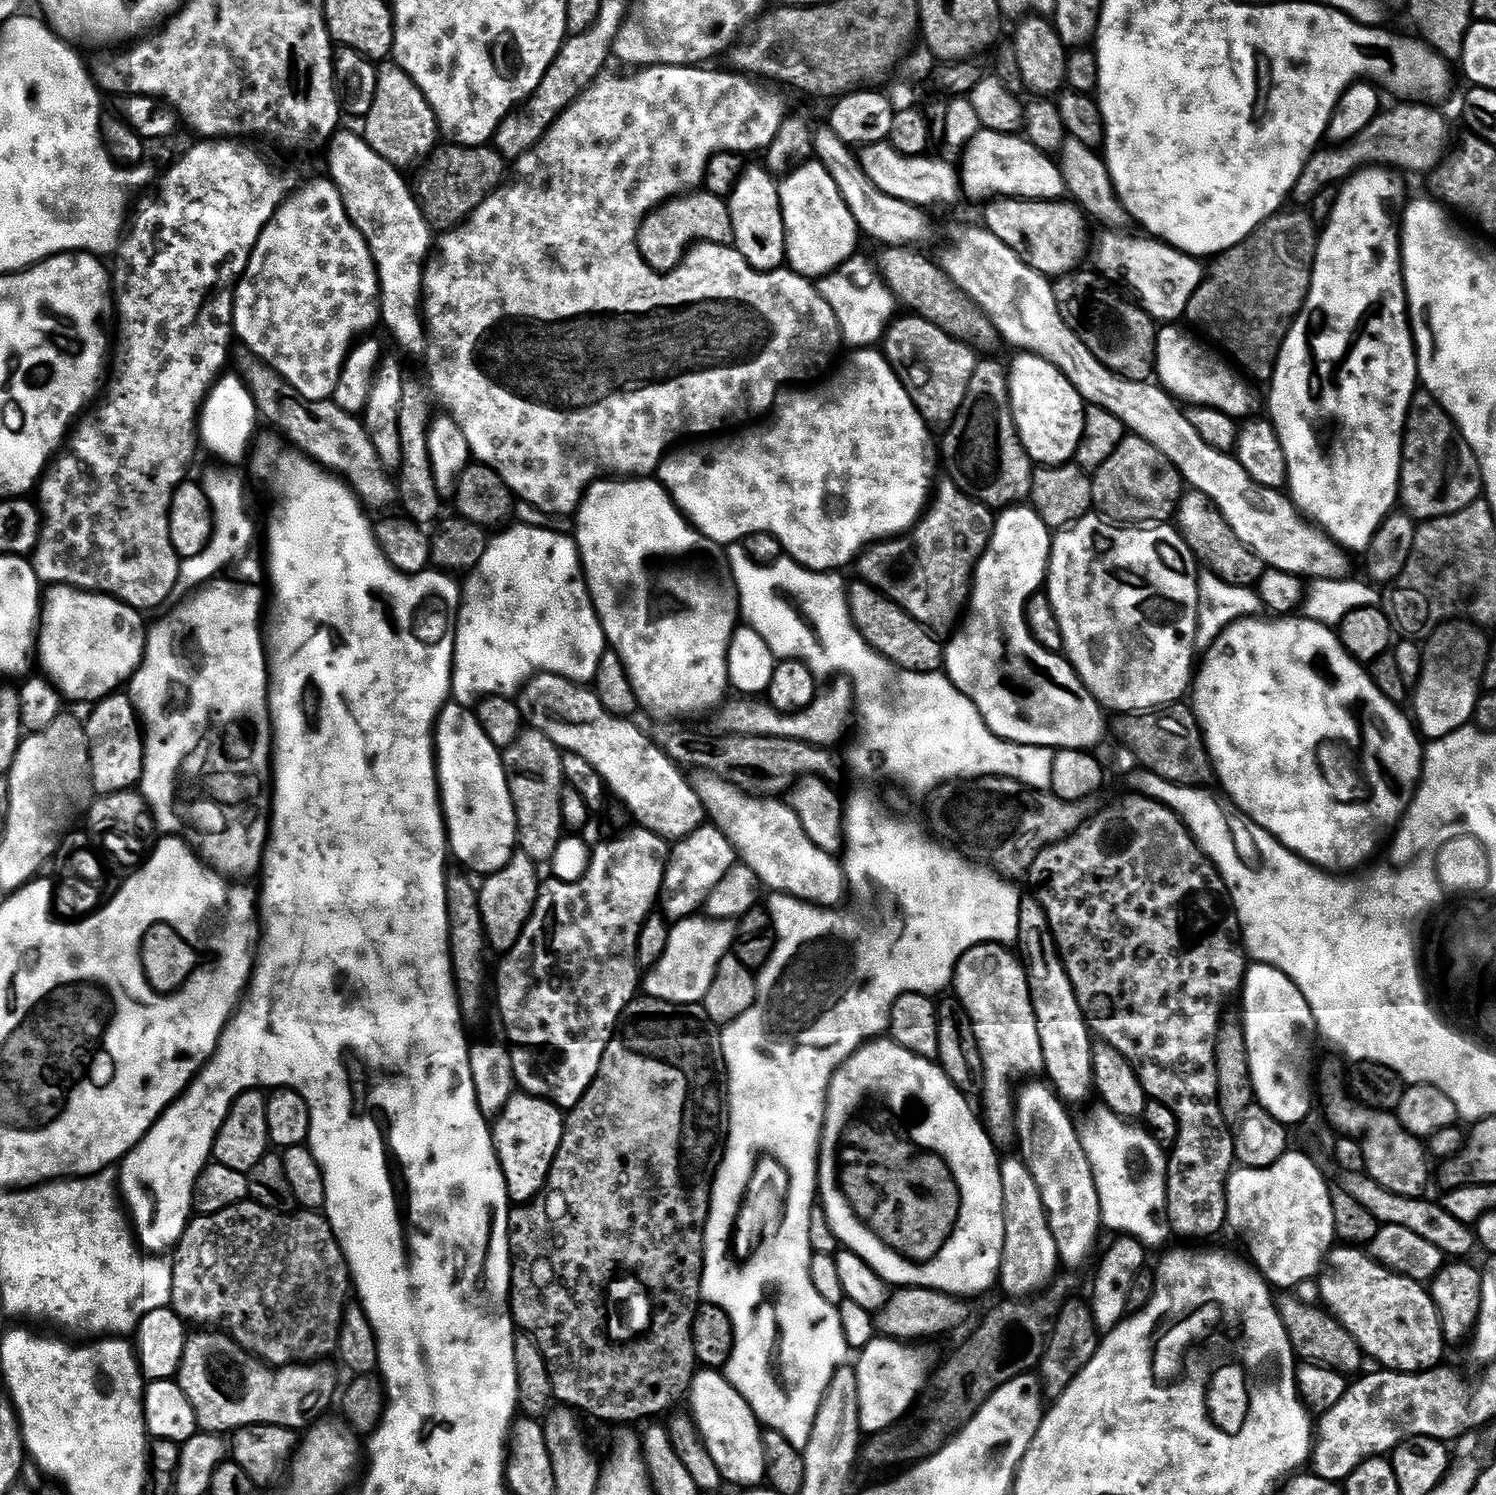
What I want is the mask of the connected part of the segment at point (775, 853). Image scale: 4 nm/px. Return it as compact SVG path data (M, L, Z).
M706 778L698 784L698 791L707 819L726 834L735 845L739 859L754 870L765 889L772 888L768 890L782 896L795 896L797 900L822 908L835 909L843 905L840 903L844 900L846 877L841 861L810 842L810 834L802 830L802 822L798 822L791 803L780 798L749 796L728 780Z

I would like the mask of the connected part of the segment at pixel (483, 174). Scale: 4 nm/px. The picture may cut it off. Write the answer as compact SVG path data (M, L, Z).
M461 144L447 147L435 149L430 161L423 167L420 181L414 184L416 199L420 201L424 217L440 234L459 228L506 180L506 161L495 147L463 148Z

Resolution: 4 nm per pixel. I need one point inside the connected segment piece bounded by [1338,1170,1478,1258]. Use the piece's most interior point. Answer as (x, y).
(1421, 1216)

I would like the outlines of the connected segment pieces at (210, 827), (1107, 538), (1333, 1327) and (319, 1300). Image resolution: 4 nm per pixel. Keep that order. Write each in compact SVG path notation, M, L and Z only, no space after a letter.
M217 578L212 583L205 585L199 589L194 595L191 595L185 604L174 609L173 612L165 611L160 621L156 625L147 629L148 641L144 643L144 661L140 663L139 670L132 675L130 681L130 695L132 697L132 705L136 707L136 715L140 717L144 738L144 769L142 770L142 778L140 779L139 791L144 791L144 800L152 807L152 812L156 815L156 824L161 828L164 834L180 834L183 839L187 840L196 850L197 856L204 861L209 867L216 869L222 874L240 874L242 876L252 876L261 871L264 862L264 848L268 845L268 830L272 819L272 794L274 791L274 733L272 731L272 711L268 705L268 653L266 651L266 636L262 631L262 617L266 612L266 600L264 604L264 592L256 584L235 584L232 580L224 580L228 578Z
M1089 514L1078 521L1078 523L1072 525L1071 528L1066 528L1055 533L1052 542L1052 556L1048 559L1048 578L1046 581L1046 591L1050 602L1054 606L1054 614L1058 618L1060 623L1060 629L1062 630L1062 638L1064 639L1064 652L1066 653L1066 659L1069 664L1072 665L1072 669L1080 675L1081 682L1087 686L1092 692L1092 697L1097 700L1097 702L1103 706L1105 709L1111 710L1113 708L1116 712L1124 712L1123 714L1139 714L1142 712L1151 712L1153 710L1164 710L1169 706L1175 705L1177 702L1175 700L1180 700L1189 691L1190 685L1194 680L1194 666L1192 670L1192 659L1198 656L1198 651L1195 646L1195 636L1196 627L1198 626L1198 604L1199 604L1199 582L1198 577L1198 561L1195 554L1190 550L1190 546L1184 537L1180 535L1179 531L1175 527L1168 528L1172 526L1121 526L1116 522L1109 522L1105 517L1099 514Z
M1284 1294L1279 1297L1278 1307L1282 1326L1286 1326L1286 1334L1292 1343L1292 1351L1296 1353L1301 1361L1310 1364L1324 1364L1327 1368L1332 1368L1336 1372L1345 1374L1359 1373L1360 1367L1366 1363L1366 1357L1358 1342L1347 1330L1336 1321L1336 1317L1323 1307L1311 1308L1308 1304L1303 1304L1296 1297L1296 1294Z
M251 1199L243 1200L241 1204L230 1206L226 1210L218 1210L218 1214L209 1216L197 1215L189 1219L188 1229L182 1234L179 1244L174 1249L176 1260L171 1261L172 1266L172 1303L170 1307L182 1317L189 1325L207 1326L212 1330L219 1330L227 1334L241 1348L252 1353L257 1360L277 1368L286 1368L293 1365L308 1366L313 1362L324 1362L328 1355L335 1353L339 1346L340 1331L343 1330L344 1311L350 1303L350 1273L344 1252L340 1248L338 1238L330 1226L327 1216L316 1210L293 1210L288 1212L275 1212L253 1202Z

